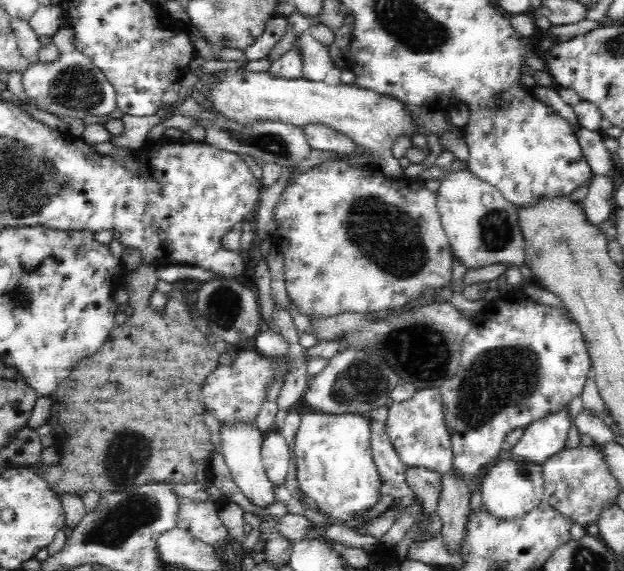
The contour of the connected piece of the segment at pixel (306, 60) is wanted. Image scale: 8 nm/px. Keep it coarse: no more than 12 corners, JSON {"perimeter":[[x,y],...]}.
{"perimeter":[[308,29],[293,41],[302,78],[323,82],[334,63]]}

